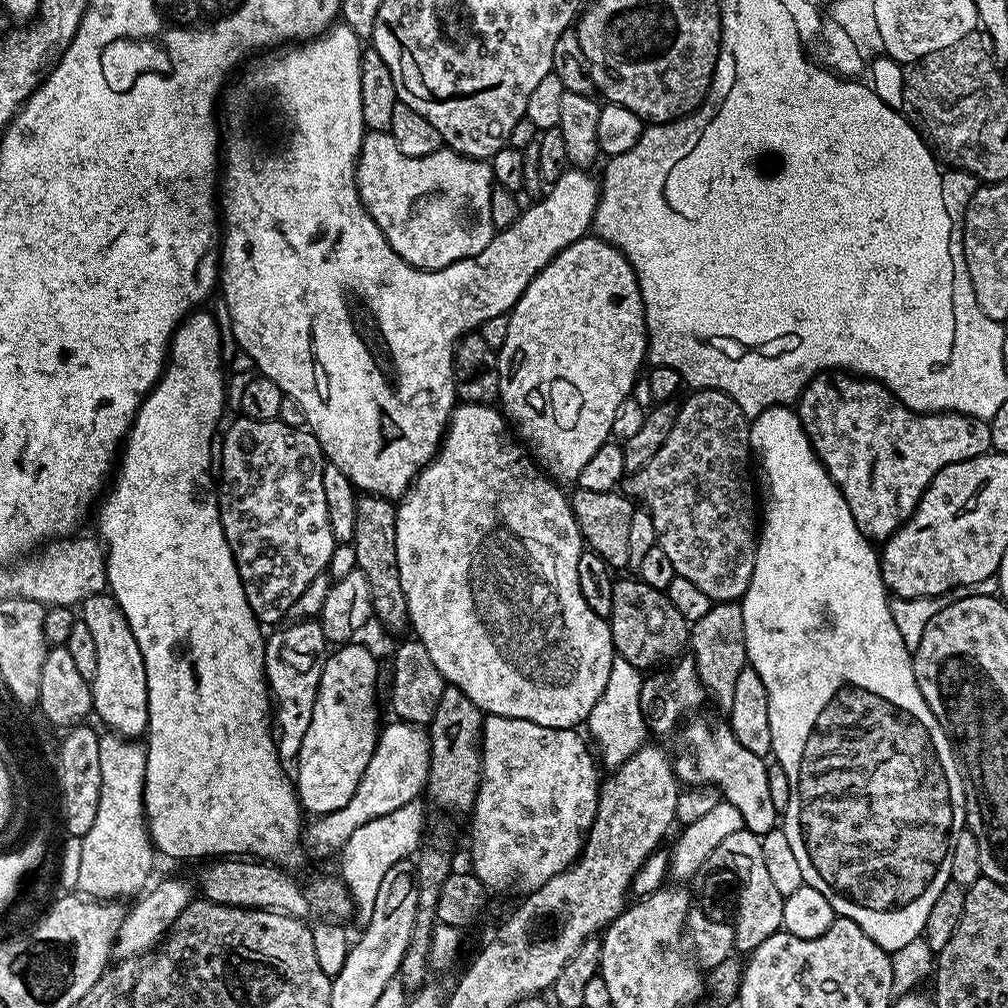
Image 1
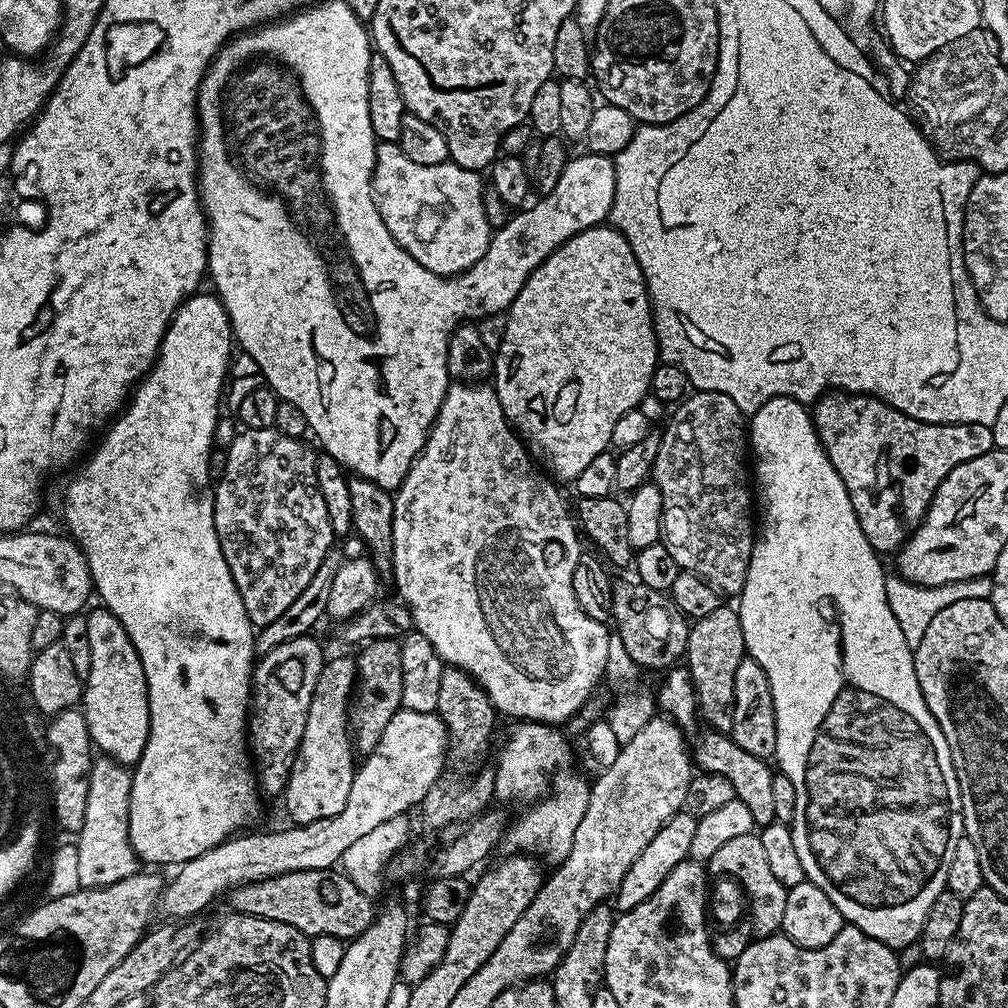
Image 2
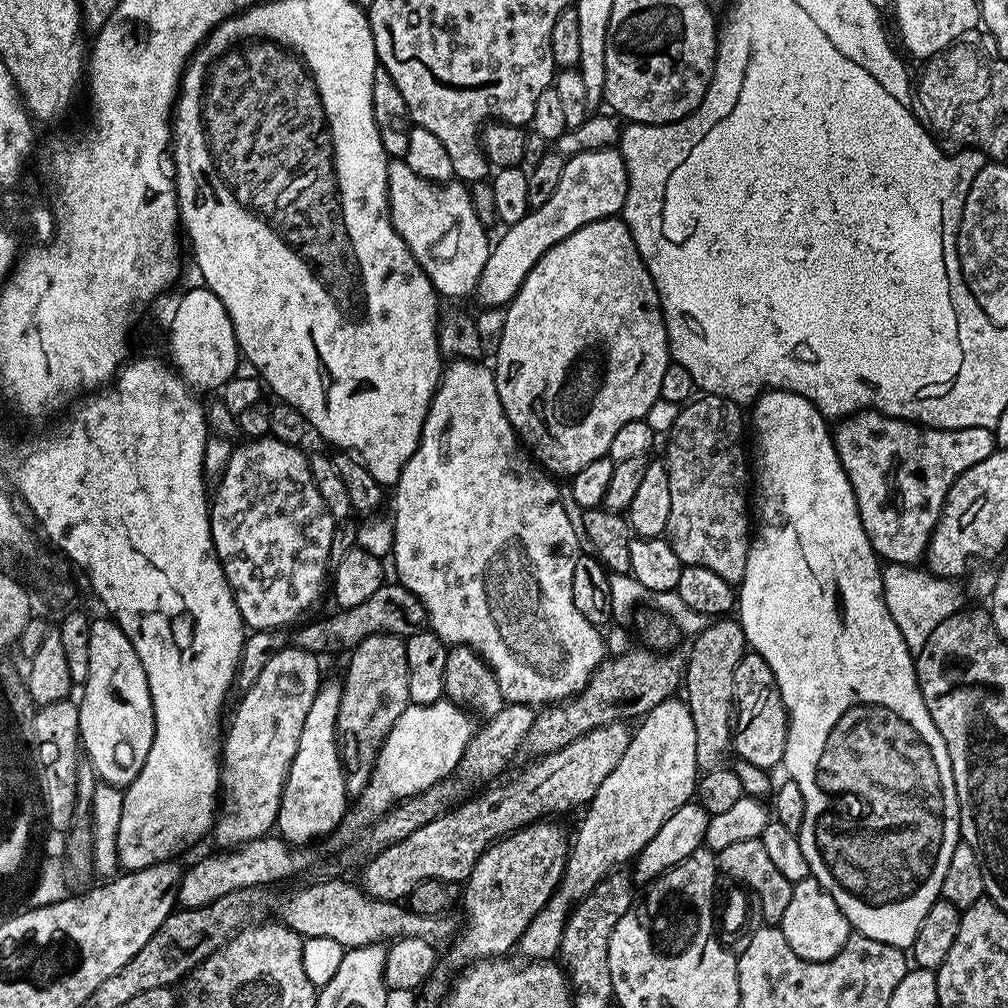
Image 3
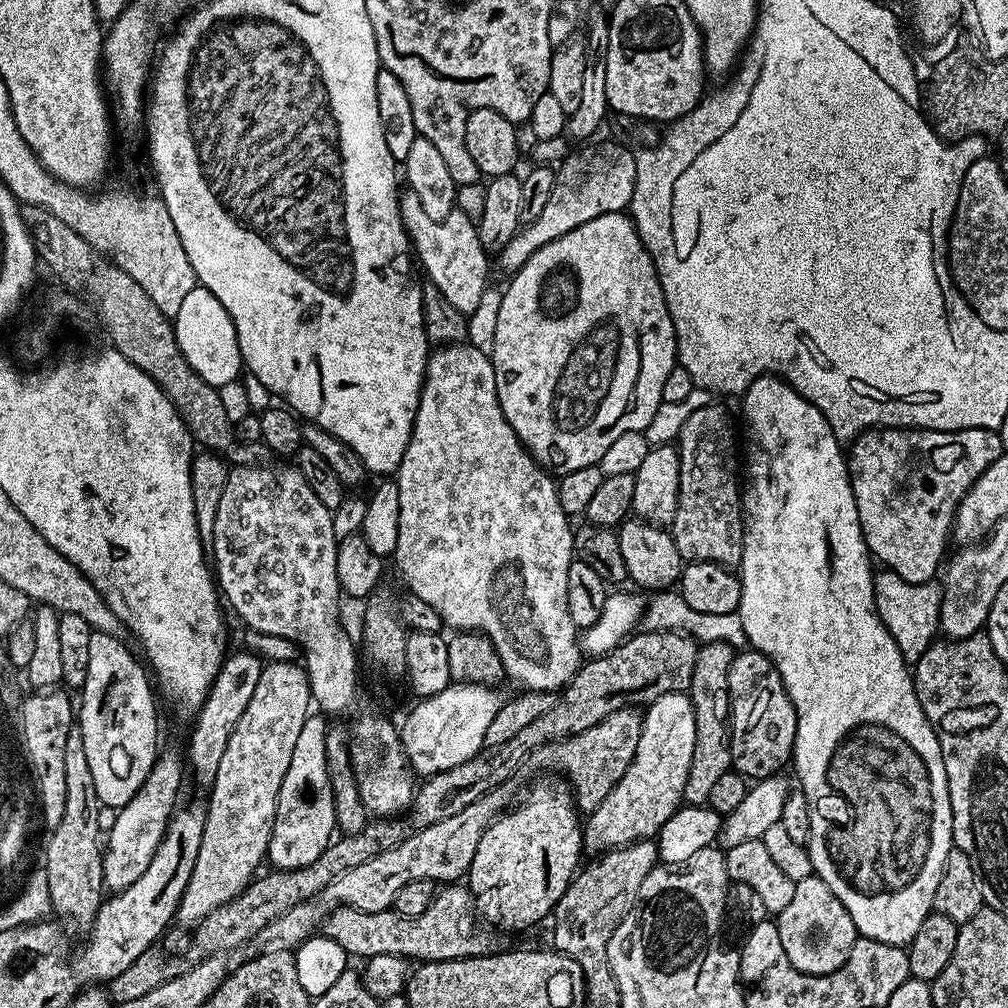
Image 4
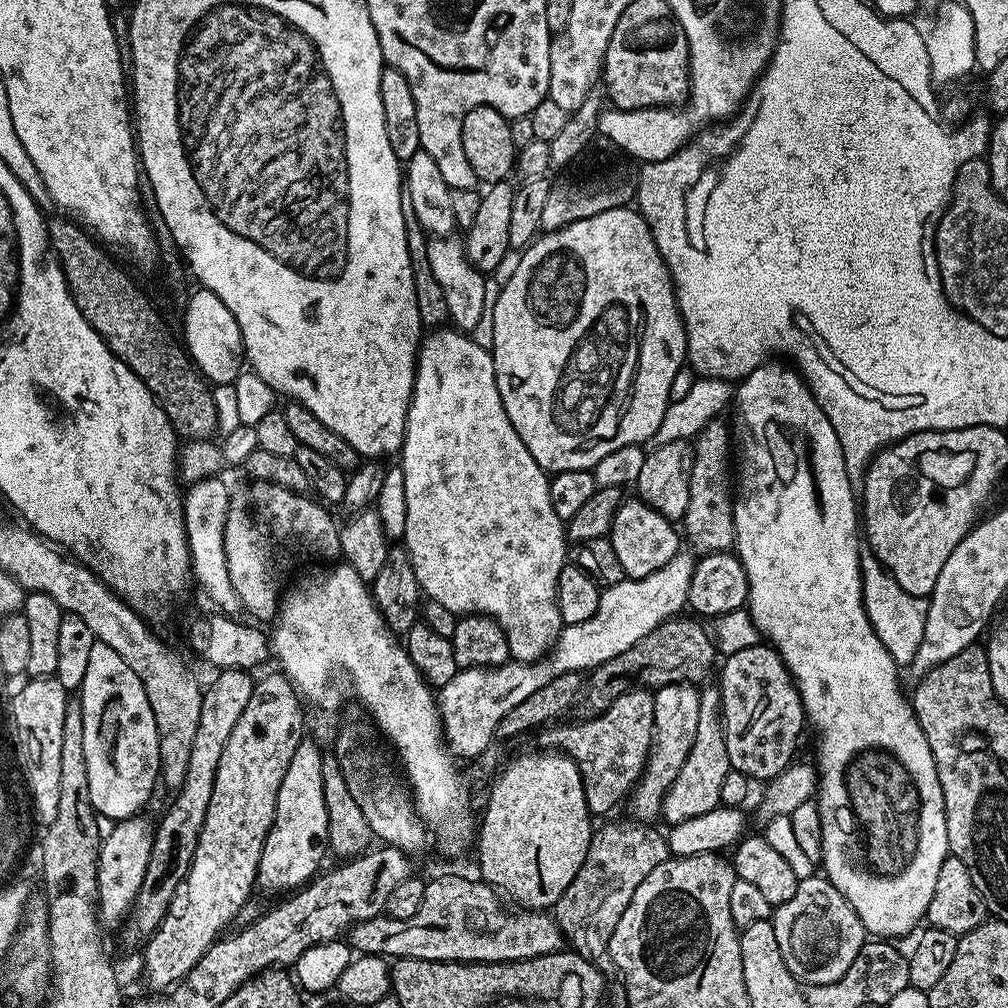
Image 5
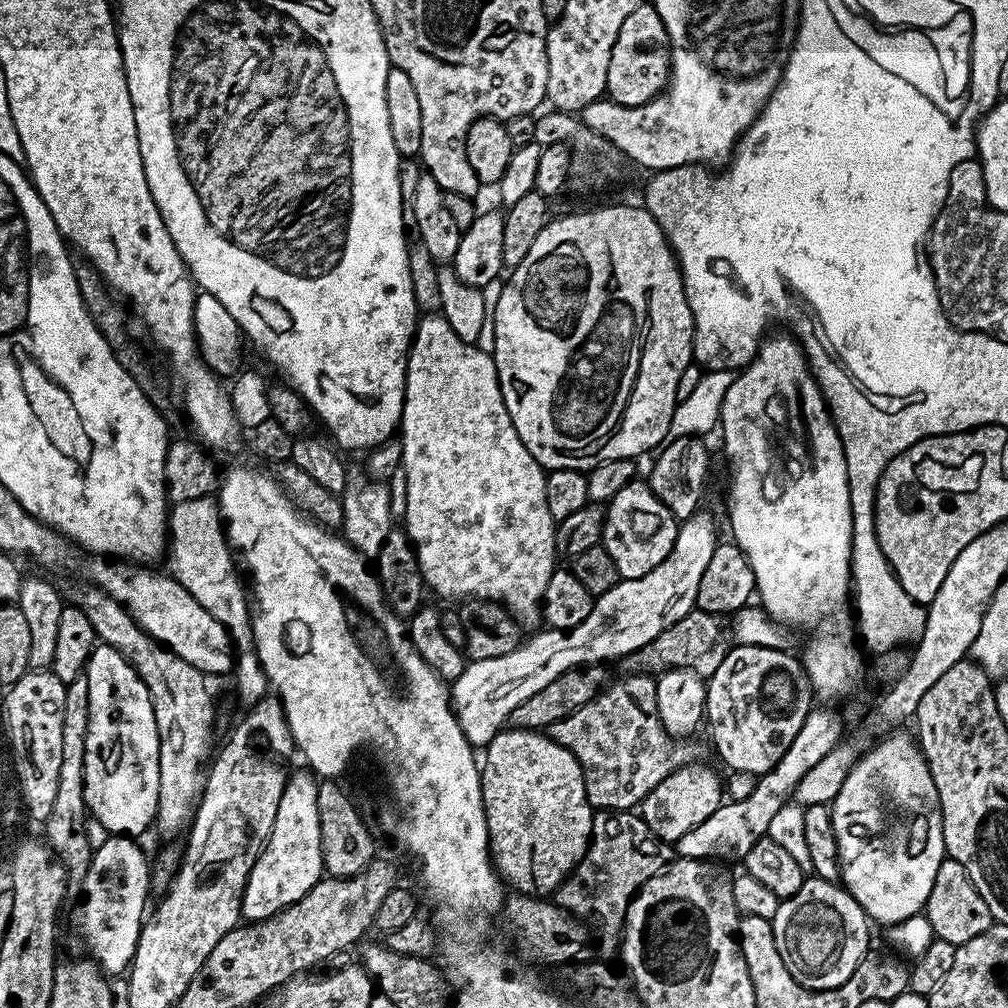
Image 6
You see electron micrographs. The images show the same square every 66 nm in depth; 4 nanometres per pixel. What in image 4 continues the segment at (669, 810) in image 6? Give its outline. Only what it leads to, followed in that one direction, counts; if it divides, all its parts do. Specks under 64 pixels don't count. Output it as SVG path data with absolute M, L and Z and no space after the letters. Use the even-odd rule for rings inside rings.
M726 642L700 644L696 649L694 678L688 687L688 695L694 706L694 758L690 758L690 774L686 778L684 800L692 806L707 805L710 790L722 774L732 768L732 738L730 735L730 709L728 706L728 683L734 649Z

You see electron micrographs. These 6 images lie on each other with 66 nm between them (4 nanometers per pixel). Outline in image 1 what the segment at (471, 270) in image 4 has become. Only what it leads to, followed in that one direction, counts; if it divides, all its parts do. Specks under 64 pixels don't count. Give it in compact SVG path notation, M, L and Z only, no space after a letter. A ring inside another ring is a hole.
M368 132L356 163L356 189L360 203L382 230L386 242L406 263L415 268L445 268L462 258L470 258L491 242L494 235L490 218L490 198L494 181L489 161L458 154L447 146L424 157L402 154L390 132Z

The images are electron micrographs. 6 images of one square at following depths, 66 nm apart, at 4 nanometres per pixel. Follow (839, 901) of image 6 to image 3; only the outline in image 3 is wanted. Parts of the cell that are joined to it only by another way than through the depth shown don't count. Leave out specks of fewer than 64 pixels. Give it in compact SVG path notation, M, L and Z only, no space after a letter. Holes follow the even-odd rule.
M811 878L793 883L786 914L782 914L778 926L786 942L790 942L790 950L794 950L798 958L810 962L826 962L834 958L838 950L846 946L848 937L854 932L846 914L842 914L838 902L834 902L832 895L818 881Z

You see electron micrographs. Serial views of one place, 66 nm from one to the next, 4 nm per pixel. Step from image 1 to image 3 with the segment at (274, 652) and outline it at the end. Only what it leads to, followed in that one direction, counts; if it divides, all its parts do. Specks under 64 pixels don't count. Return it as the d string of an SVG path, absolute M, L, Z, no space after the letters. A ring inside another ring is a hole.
M285 646L268 657L266 666L262 666L262 674L258 674L254 681L254 686L243 689L241 696L244 697L232 716L232 725L229 728L227 725L226 737L222 742L222 799L219 801L218 815L214 821L214 837L224 847L221 849L239 849L251 840L262 838L273 831L288 771L294 762L294 754L298 754L298 738L302 738L302 726L306 723L310 702L314 702L316 691L322 683L319 662L321 661L313 652Z

